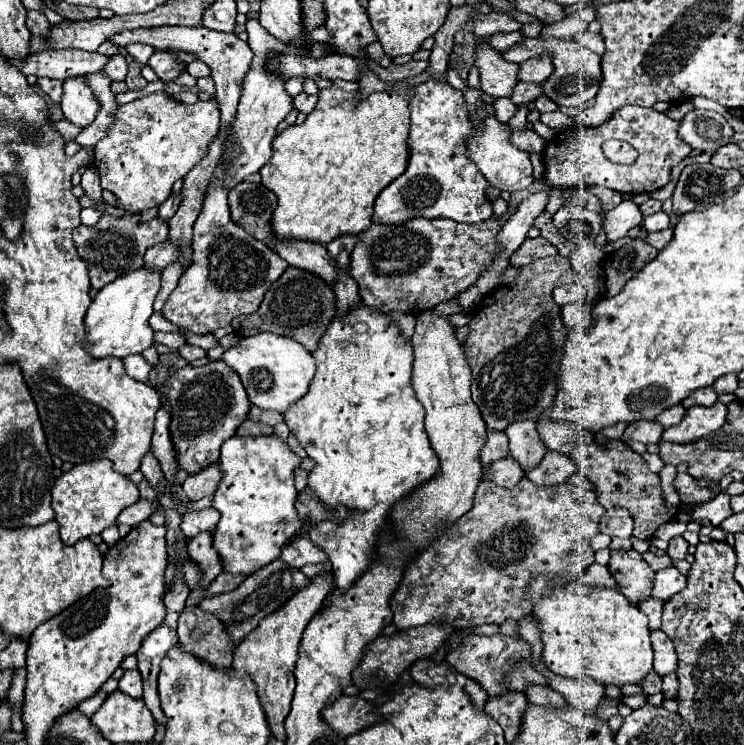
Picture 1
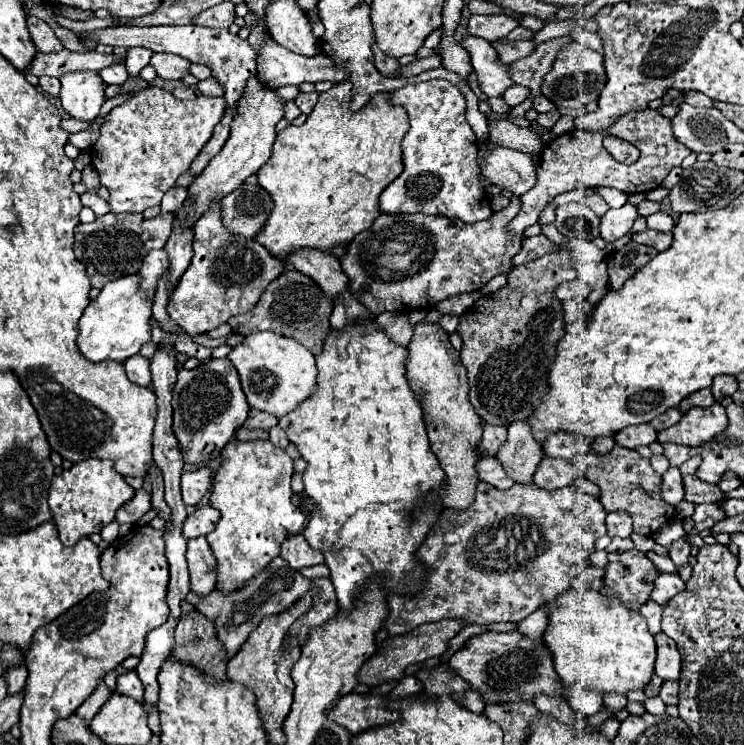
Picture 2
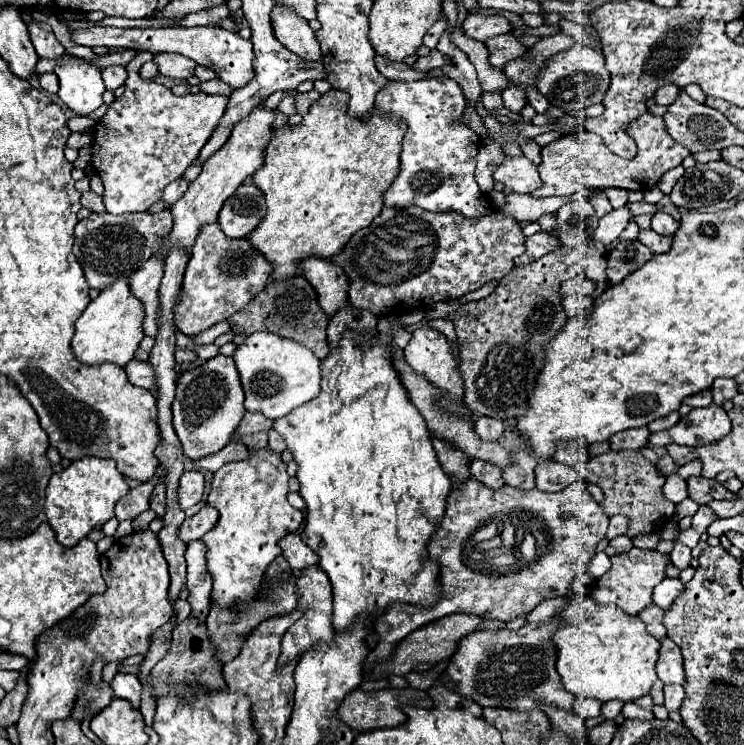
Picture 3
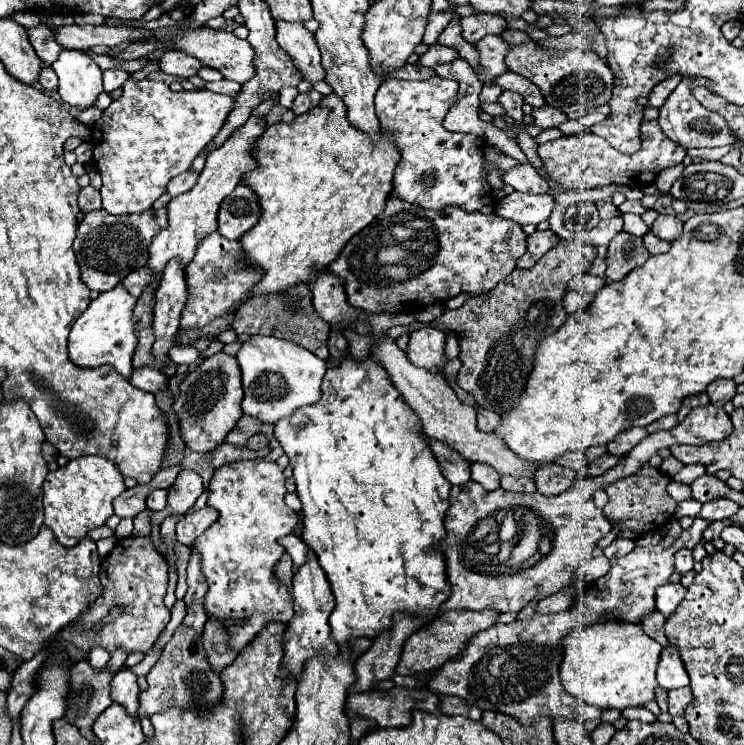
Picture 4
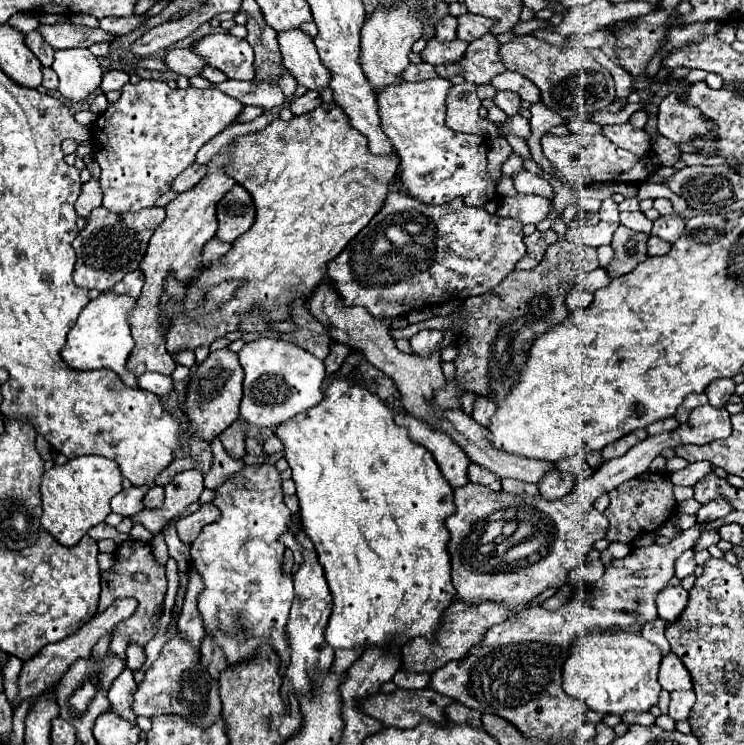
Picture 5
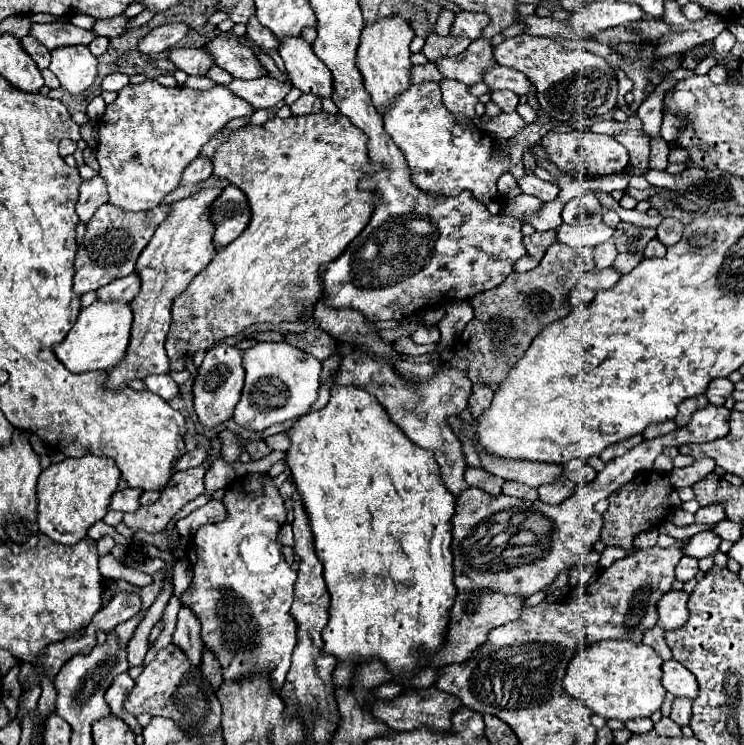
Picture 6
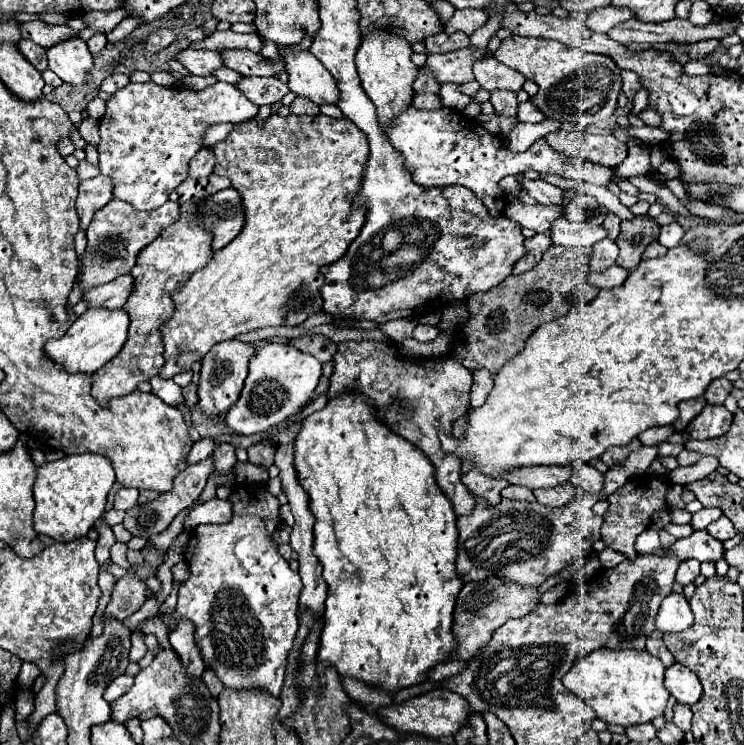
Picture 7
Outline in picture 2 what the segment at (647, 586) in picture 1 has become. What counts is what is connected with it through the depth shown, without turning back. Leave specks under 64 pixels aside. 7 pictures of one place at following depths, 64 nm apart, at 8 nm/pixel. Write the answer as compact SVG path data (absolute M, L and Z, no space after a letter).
M638 550L612 552L608 560L604 580L606 588L600 592L618 596L628 608L638 610L644 602L648 602L658 570L652 566L646 554Z

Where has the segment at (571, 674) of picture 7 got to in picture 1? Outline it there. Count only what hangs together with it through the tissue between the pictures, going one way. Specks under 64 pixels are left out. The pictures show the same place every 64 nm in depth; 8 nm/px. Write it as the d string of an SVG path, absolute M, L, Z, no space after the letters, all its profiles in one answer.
M538 576L528 584L526 598L532 602L532 616L536 618L540 640L544 644L542 660L554 674L566 678L588 676L600 684L622 686L626 682L638 684L652 670L652 644L650 644L648 618L638 610L638 606L630 604L630 600L620 590L588 586L580 578L570 580L570 584L556 584L552 588L548 576Z

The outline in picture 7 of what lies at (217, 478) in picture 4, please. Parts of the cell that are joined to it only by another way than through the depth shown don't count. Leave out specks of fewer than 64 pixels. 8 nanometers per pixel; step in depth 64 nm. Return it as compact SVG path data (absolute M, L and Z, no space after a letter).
M238 484L228 496L228 502L232 504L232 520L228 524L202 524L192 532L184 554L192 576L178 590L178 608L172 618L172 628L176 628L178 618L188 618L196 624L196 644L202 650L202 658L214 668L226 688L264 688L278 698L284 684L288 654L298 632L298 596L302 580L298 572L290 570L272 540L280 522L280 502L268 492L266 484Z

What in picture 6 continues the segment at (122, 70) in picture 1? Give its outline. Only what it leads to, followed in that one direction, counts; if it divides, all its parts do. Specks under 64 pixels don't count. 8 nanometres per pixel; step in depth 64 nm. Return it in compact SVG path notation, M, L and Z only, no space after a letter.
M114 72L114 74L108 74L102 80L100 88L102 90L110 90L110 92L120 92L126 84L128 84L128 76L126 74L120 74L120 72Z

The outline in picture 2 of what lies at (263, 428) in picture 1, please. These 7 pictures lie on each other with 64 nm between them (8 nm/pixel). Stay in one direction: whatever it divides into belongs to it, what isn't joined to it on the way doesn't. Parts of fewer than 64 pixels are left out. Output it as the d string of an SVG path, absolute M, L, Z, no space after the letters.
M240 426L238 432L236 432L236 438L238 440L264 440L268 438L268 430L258 430L258 428L248 428L248 426Z

